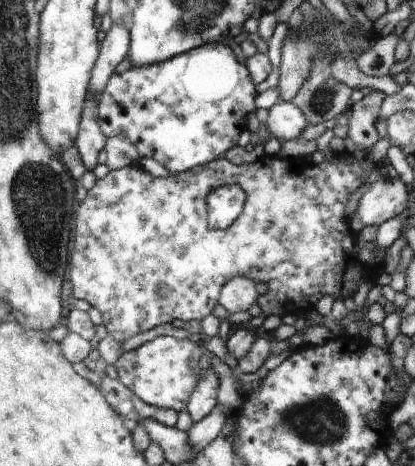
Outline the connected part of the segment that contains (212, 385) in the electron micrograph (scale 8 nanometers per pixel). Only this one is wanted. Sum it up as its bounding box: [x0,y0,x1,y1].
[186,369,219,424]

